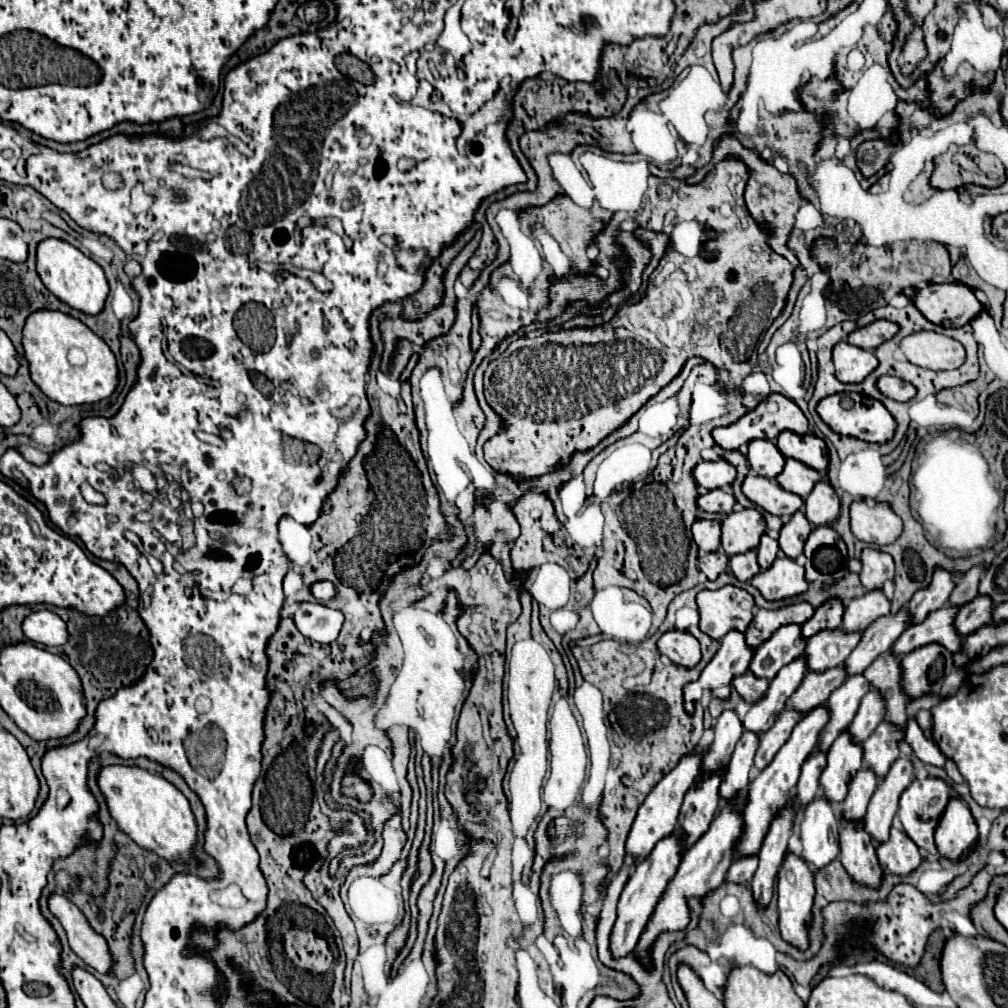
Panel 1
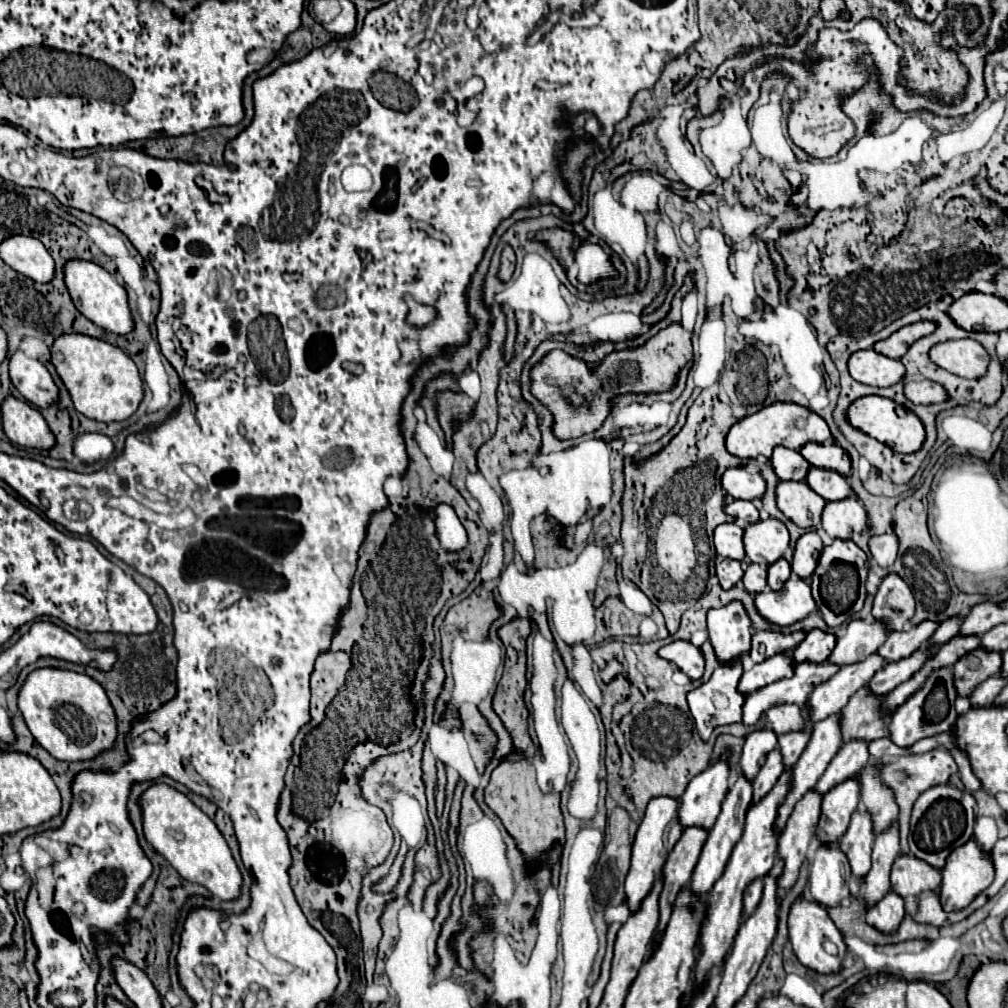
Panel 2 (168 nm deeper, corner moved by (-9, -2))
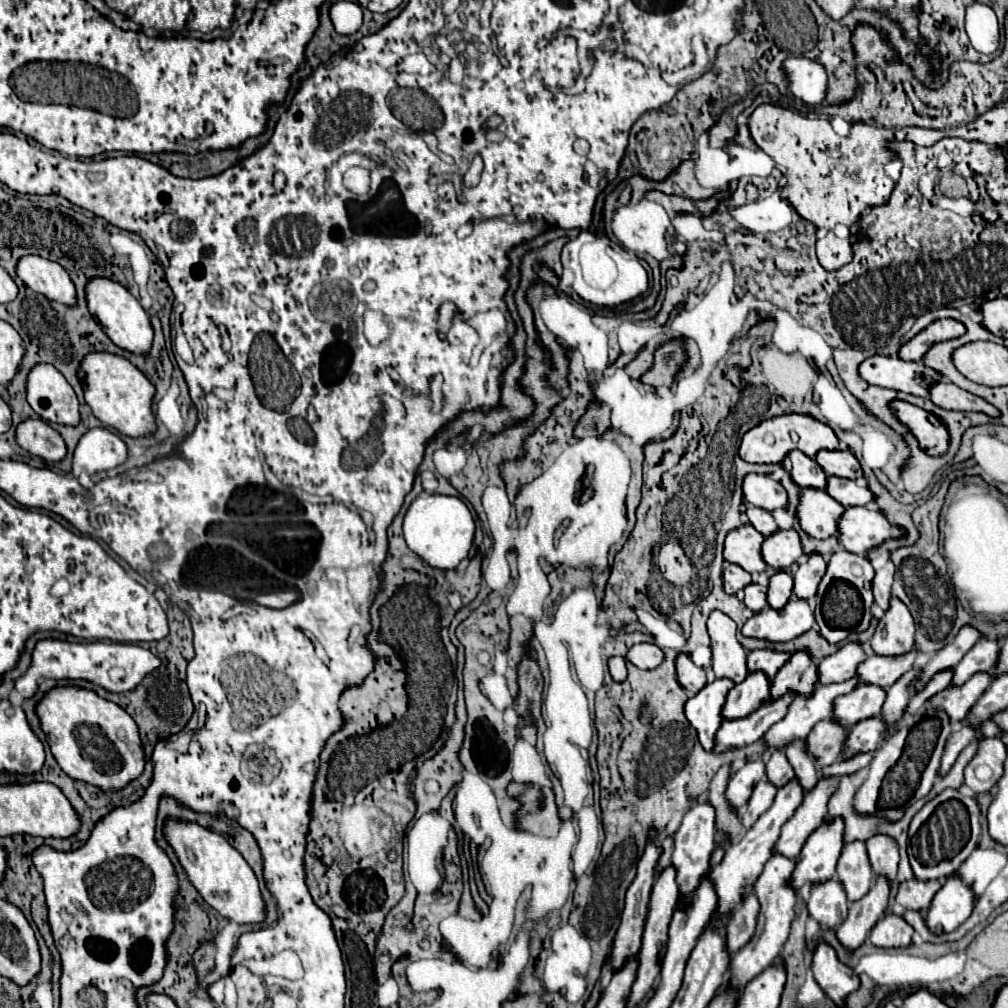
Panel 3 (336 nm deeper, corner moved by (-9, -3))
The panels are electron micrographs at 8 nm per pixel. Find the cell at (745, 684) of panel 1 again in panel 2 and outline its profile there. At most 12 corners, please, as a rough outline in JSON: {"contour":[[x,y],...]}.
{"contour":[[775,706],[767,720],[777,736],[805,730],[797,706]]}

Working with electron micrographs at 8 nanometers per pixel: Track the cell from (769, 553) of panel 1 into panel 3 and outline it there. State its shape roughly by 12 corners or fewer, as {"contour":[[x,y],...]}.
{"contour":[[785,571],[769,579],[767,603],[785,607],[793,593],[793,577]]}

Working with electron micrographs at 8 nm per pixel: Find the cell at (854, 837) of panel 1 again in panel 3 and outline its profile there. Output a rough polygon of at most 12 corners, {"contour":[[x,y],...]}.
{"contour":[[885,913],[871,929],[875,947],[907,947],[913,927]]}

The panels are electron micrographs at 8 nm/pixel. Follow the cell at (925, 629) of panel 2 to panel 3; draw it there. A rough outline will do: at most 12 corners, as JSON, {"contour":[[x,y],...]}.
{"contour":[[917,649],[889,657],[873,653],[857,667],[861,683],[887,689],[909,667]]}

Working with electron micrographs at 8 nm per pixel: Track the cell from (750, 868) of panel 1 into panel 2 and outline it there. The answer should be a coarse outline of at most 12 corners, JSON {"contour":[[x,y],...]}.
{"contour":[[763,880],[751,882],[743,894],[743,916],[759,906]]}

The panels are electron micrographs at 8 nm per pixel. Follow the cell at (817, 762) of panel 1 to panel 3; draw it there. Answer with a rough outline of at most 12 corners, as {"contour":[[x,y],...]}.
{"contour":[[773,855],[755,881],[757,931],[729,965],[743,989],[781,953],[795,917],[797,857]]}

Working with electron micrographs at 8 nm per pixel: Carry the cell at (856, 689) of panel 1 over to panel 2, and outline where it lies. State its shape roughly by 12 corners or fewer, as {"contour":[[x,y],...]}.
{"contour":[[841,716],[813,724],[777,808],[781,834],[793,806],[817,784],[841,748]]}

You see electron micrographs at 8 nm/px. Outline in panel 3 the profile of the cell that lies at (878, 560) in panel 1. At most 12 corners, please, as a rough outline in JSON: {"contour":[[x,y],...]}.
{"contour":[[891,597],[871,637],[877,655],[913,649],[915,621]]}

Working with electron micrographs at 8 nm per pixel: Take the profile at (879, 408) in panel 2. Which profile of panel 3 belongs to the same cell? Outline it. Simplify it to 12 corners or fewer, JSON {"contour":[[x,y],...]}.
{"contour":[[899,399],[889,407],[927,455],[947,451],[949,433],[933,413]]}

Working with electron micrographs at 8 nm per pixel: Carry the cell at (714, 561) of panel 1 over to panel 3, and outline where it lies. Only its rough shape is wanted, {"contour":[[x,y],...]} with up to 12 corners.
{"contour":[[739,565],[723,569],[725,593],[737,593],[751,583]]}

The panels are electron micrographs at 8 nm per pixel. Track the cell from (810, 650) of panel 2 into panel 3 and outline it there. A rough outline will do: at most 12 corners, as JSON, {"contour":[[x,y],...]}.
{"contour":[[795,651],[775,675],[771,697],[813,693],[817,663]]}

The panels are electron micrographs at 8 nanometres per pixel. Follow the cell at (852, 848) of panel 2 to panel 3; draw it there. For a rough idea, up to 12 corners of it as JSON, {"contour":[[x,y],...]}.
{"contour":[[863,841],[843,847],[837,863],[849,901],[869,891],[873,867]]}

